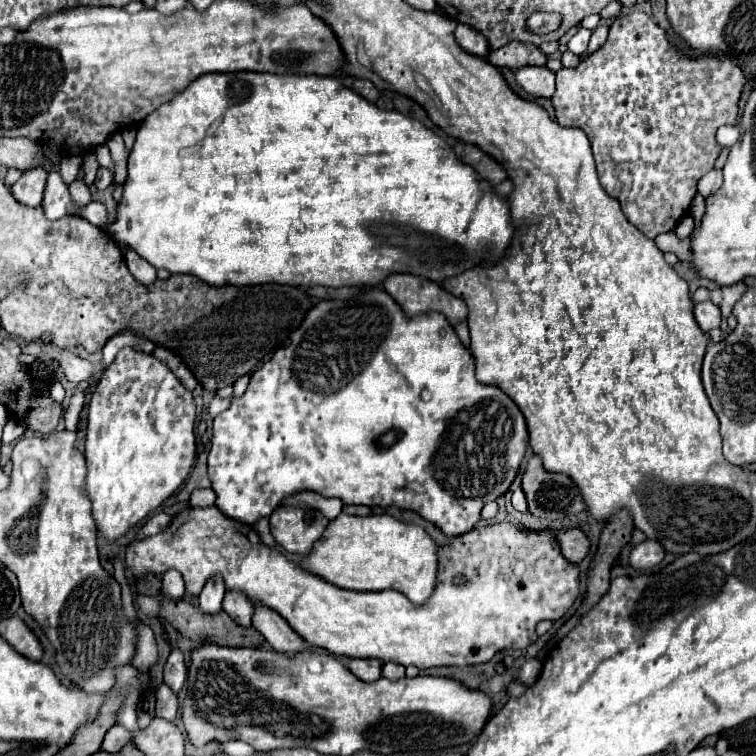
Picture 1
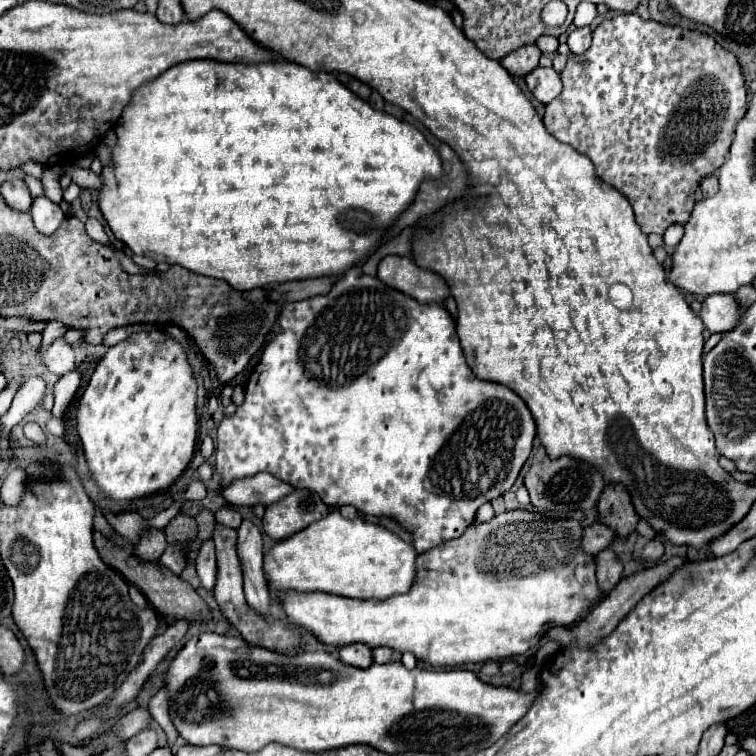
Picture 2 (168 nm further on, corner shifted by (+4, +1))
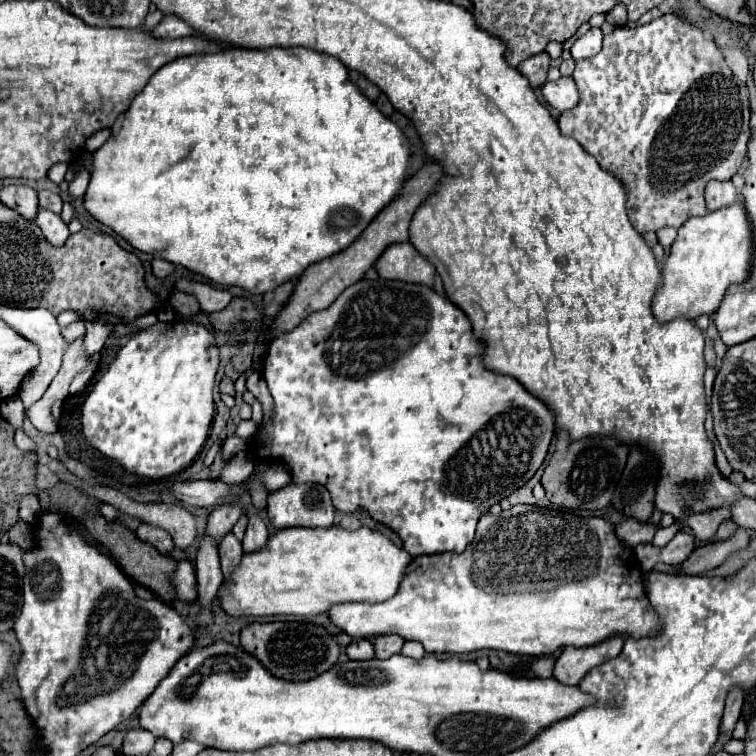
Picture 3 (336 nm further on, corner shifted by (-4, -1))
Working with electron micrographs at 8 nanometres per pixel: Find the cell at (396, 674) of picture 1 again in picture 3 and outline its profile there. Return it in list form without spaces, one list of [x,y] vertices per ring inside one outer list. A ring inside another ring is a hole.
[[[380,635],[380,637],[372,637],[374,649],[376,649],[376,659],[386,659],[392,657],[396,653],[402,651],[404,647],[404,639],[398,635]]]

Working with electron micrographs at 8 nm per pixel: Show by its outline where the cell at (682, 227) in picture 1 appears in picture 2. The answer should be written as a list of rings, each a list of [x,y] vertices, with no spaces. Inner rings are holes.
[[[674,225],[674,227],[670,227],[662,237],[664,237],[664,245],[666,247],[674,247],[680,239],[682,239],[682,235],[684,235],[684,227],[682,225]]]

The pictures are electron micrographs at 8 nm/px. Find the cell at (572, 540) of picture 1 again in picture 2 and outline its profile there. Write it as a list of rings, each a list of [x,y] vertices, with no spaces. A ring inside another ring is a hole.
[[[594,523],[592,527],[584,529],[584,539],[582,539],[582,547],[586,553],[590,555],[598,555],[600,551],[604,551],[612,541],[616,539],[616,533],[606,527],[604,523]]]

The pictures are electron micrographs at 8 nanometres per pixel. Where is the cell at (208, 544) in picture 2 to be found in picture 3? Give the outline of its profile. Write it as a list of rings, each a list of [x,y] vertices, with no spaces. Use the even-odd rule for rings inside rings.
[[[220,505],[208,517],[206,535],[212,537],[216,543],[220,543],[224,539],[224,535],[228,531],[232,531],[232,527],[240,519],[240,515],[242,515],[242,509],[238,505]]]

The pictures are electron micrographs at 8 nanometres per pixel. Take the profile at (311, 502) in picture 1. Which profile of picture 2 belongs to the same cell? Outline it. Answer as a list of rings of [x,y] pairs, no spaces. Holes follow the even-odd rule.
[[[256,473],[252,477],[244,479],[234,479],[226,487],[220,489],[220,495],[230,503],[230,505],[270,505],[276,503],[278,499],[286,497],[292,491],[288,483],[282,483],[270,473]]]

